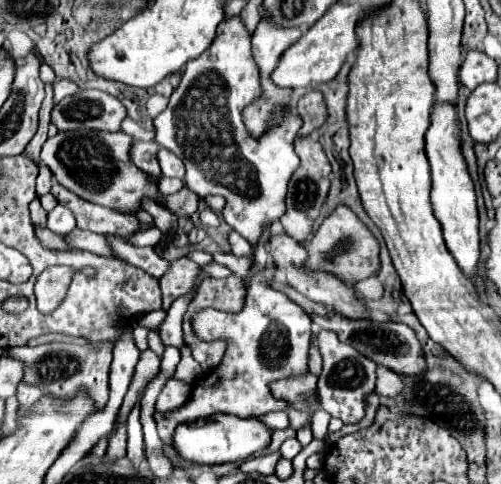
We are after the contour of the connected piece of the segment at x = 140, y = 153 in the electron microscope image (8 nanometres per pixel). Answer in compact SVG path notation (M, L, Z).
M135 142L131 146L131 160L133 164L137 164L137 168L141 168L147 176L161 176L161 168L157 162L157 150L159 144L153 142Z

